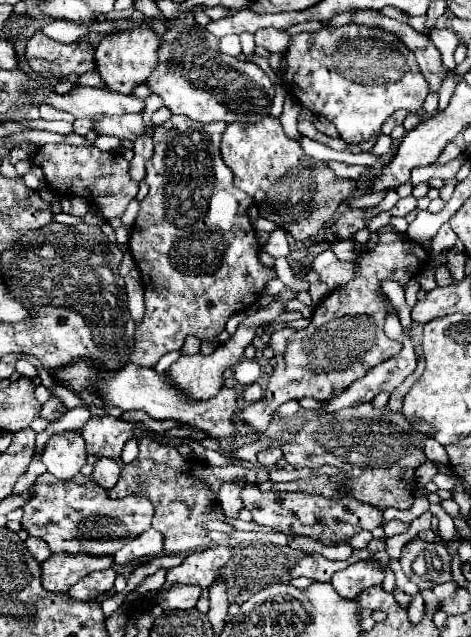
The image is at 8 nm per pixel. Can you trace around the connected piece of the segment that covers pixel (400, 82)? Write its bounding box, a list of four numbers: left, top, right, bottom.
[282,23,428,145]

